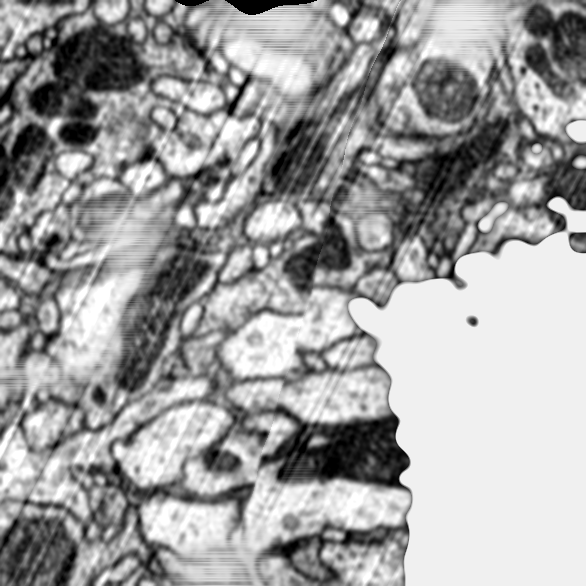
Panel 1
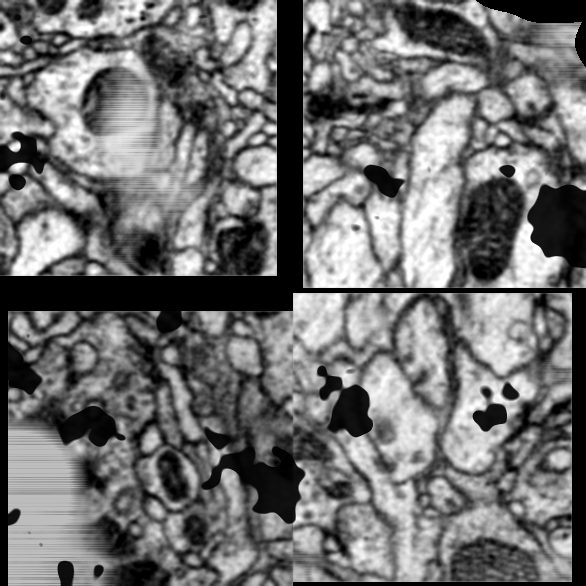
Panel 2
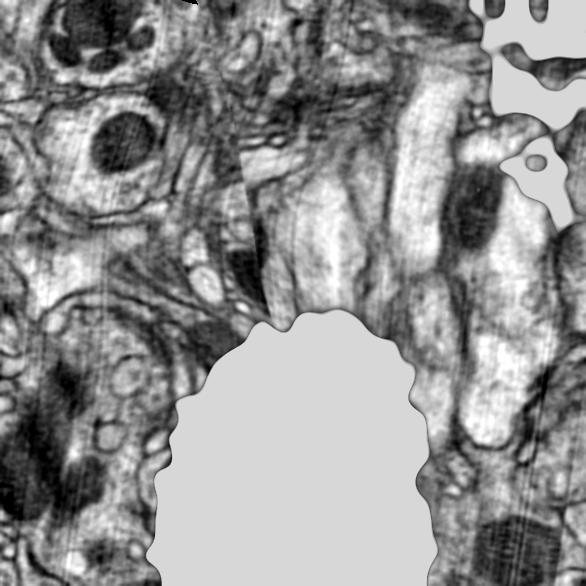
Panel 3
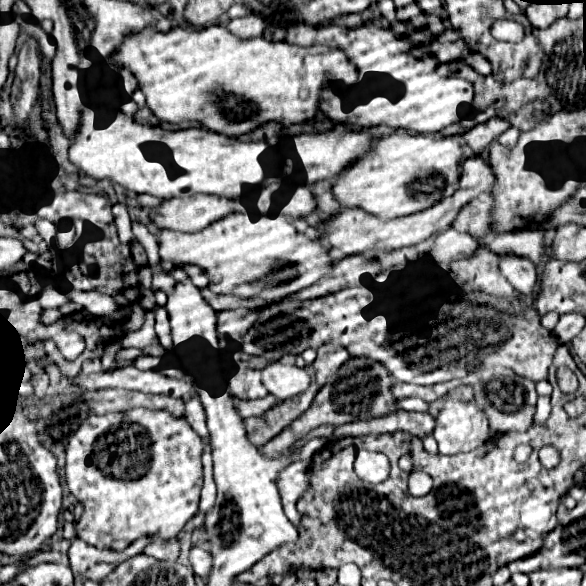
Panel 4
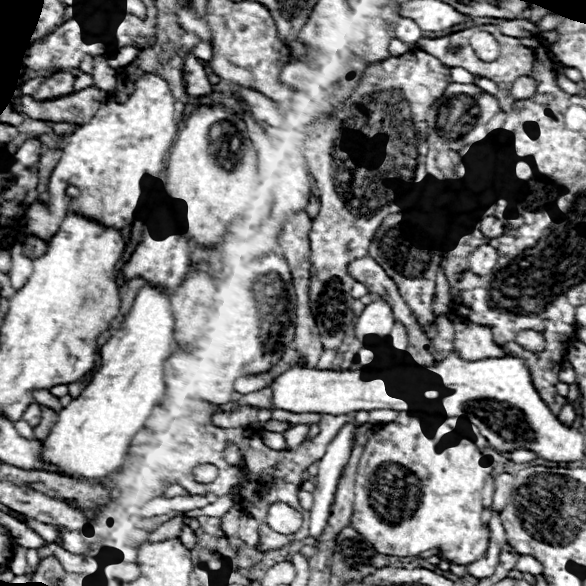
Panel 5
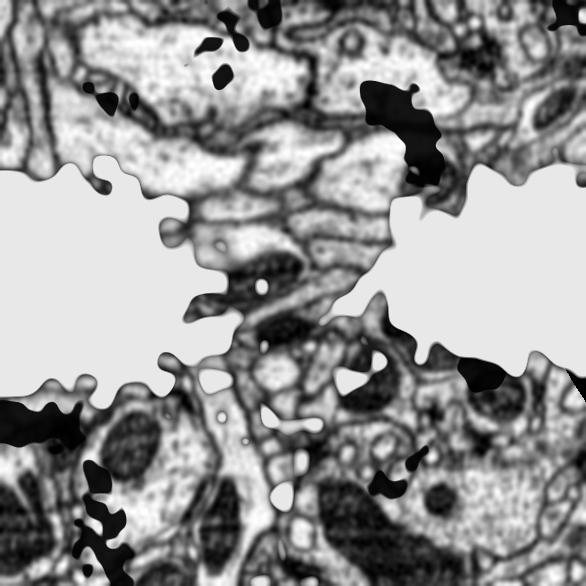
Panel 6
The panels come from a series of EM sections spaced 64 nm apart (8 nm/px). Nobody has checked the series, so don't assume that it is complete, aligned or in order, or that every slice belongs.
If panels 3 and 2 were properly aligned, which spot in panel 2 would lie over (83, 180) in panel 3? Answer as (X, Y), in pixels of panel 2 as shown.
(78, 140)

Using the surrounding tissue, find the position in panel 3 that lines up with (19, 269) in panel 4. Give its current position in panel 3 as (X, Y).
(319, 0)

